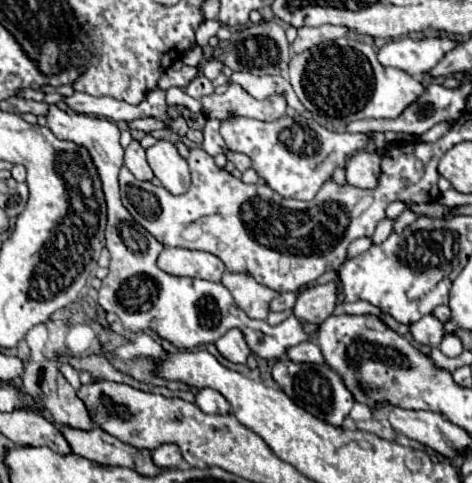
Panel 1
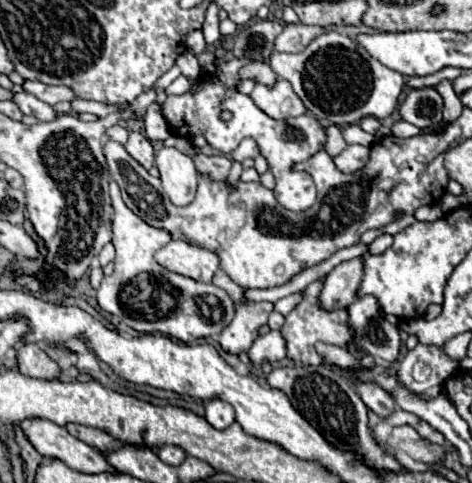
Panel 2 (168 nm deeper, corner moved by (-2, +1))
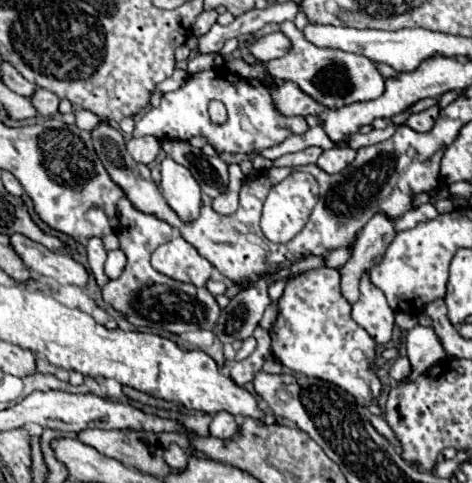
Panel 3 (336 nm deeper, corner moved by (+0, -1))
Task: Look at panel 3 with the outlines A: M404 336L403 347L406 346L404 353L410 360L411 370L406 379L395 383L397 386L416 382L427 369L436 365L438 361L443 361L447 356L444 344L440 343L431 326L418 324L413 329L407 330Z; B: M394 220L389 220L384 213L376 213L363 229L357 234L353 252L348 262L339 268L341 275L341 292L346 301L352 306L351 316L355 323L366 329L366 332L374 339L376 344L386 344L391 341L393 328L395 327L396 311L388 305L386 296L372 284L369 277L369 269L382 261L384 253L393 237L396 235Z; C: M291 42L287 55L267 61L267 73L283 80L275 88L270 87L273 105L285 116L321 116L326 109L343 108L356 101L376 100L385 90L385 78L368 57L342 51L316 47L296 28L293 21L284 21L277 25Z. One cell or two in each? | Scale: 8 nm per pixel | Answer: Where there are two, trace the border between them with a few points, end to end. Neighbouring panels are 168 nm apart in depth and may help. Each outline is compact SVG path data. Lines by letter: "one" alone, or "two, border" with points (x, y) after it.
A: one
B: two, border (368, 270), (359, 278), (359, 295), (353, 305)
C: two, border (284, 82), (287, 80), (295, 82), (326, 108)

